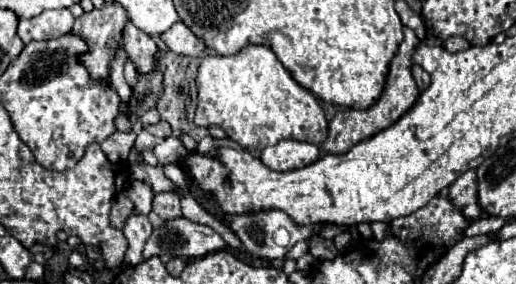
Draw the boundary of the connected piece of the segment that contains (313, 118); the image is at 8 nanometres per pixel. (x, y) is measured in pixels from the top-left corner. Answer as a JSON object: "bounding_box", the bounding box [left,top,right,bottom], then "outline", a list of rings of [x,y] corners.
{"bounding_box":[197,46,327,150],"outline":[[[247,46],[235,56],[205,56],[197,72],[197,126],[217,124],[245,150],[263,150],[285,138],[323,144],[327,118],[313,92],[303,88],[267,46]]]}

